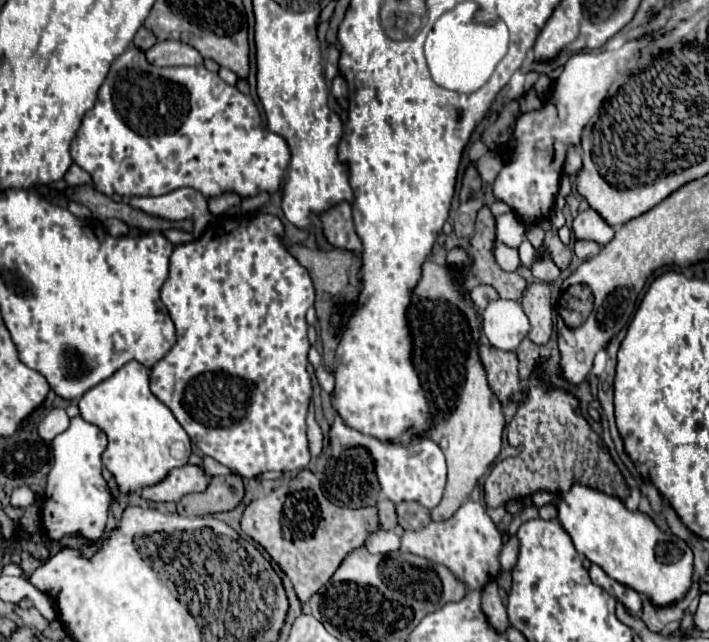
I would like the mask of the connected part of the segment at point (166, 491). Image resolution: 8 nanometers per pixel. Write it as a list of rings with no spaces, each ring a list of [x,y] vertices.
[[[183,465],[179,469],[173,469],[167,479],[163,479],[161,483],[157,485],[151,485],[151,487],[145,487],[141,491],[143,499],[149,499],[149,501],[179,501],[181,497],[189,495],[189,493],[201,493],[205,491],[209,485],[209,479],[203,471],[201,465]]]

